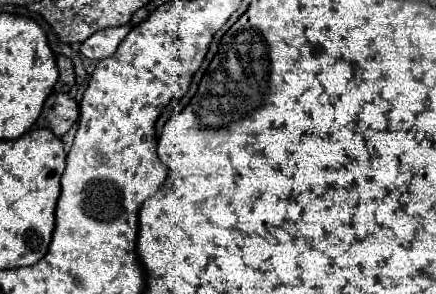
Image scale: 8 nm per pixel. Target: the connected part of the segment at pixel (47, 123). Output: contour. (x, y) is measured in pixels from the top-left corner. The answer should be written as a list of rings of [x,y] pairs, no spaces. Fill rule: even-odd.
[[[52,93],[44,103],[36,127],[50,129],[56,137],[62,137],[76,123],[78,115],[78,103],[68,93]]]

